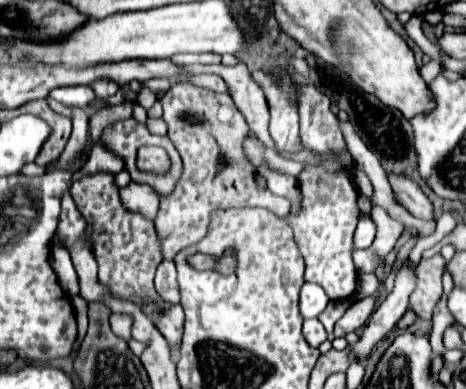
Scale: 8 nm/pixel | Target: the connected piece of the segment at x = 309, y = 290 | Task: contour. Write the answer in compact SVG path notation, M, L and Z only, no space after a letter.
M304 284L302 292L300 292L300 314L304 320L308 318L318 318L326 304L328 304L328 296L326 292L318 286L318 284Z

